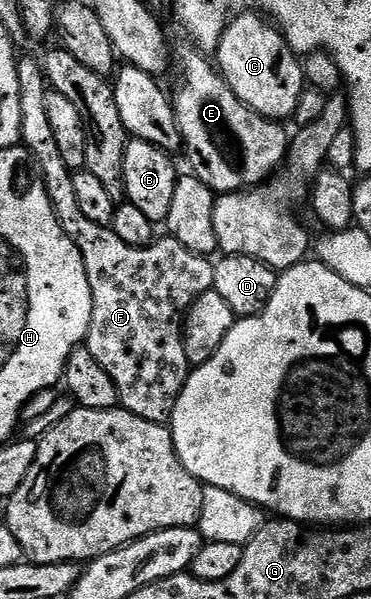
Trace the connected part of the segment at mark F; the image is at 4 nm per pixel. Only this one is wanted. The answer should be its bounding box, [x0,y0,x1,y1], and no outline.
[17,58,214,424]

